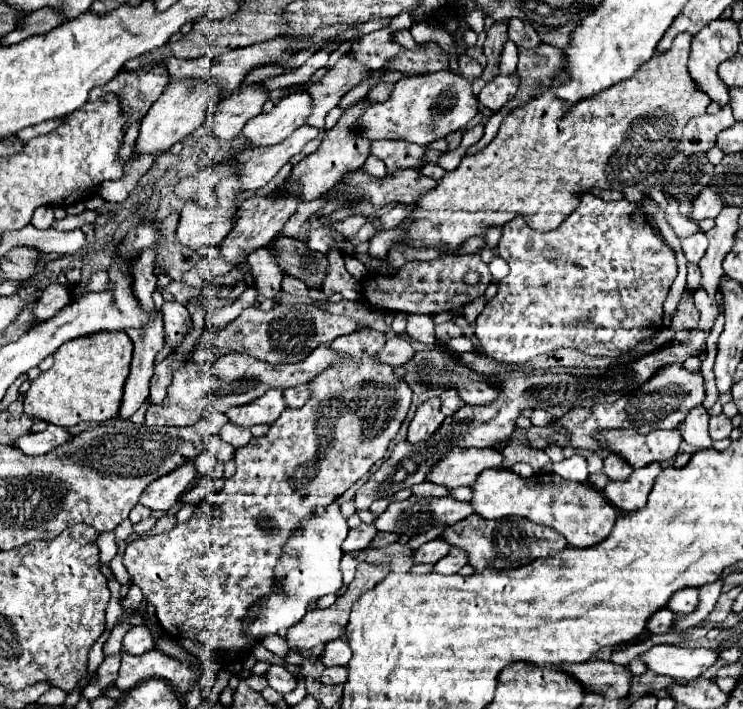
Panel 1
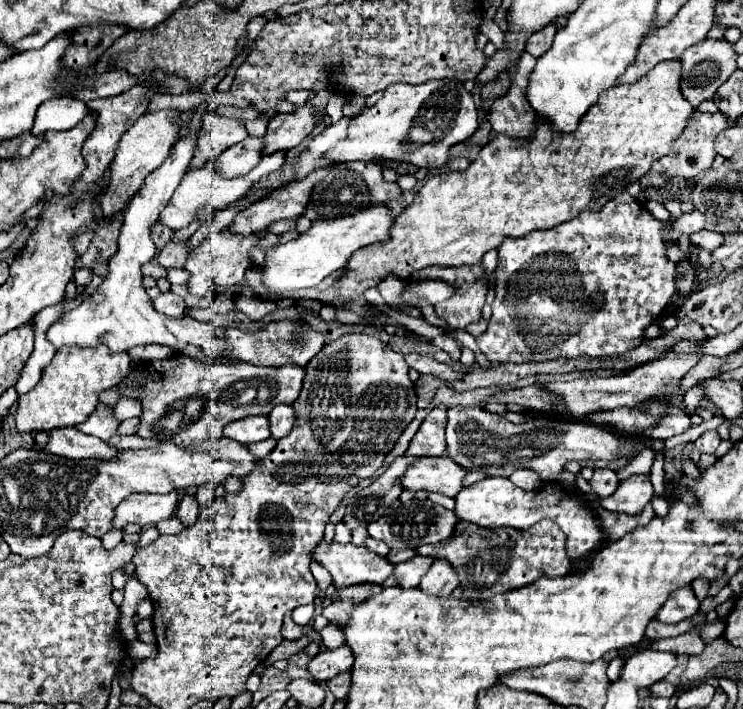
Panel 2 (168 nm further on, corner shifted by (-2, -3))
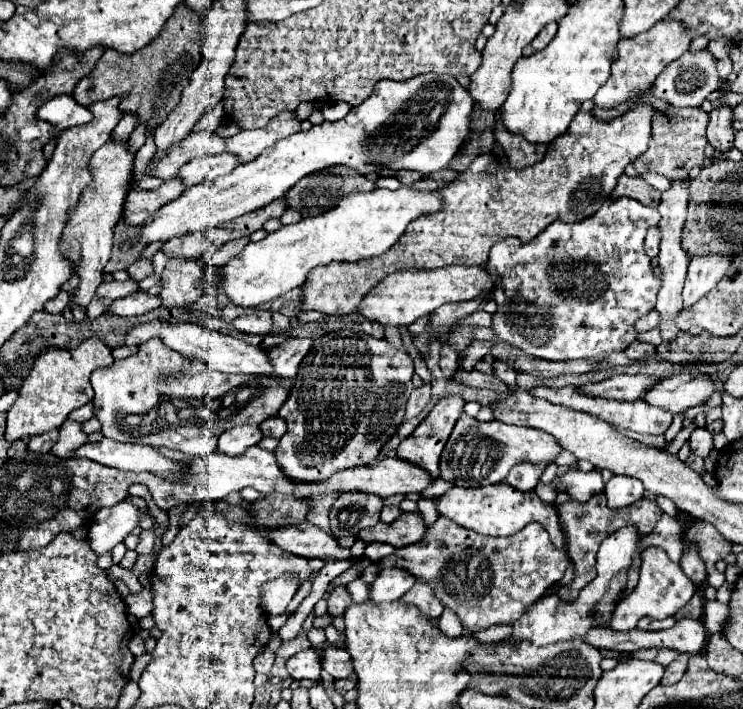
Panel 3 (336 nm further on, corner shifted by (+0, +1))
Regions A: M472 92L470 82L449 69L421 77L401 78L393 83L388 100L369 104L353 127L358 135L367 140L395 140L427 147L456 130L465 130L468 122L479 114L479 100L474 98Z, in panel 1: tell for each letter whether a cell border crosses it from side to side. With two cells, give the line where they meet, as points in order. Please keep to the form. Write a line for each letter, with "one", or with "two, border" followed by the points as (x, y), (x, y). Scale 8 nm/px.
A: one

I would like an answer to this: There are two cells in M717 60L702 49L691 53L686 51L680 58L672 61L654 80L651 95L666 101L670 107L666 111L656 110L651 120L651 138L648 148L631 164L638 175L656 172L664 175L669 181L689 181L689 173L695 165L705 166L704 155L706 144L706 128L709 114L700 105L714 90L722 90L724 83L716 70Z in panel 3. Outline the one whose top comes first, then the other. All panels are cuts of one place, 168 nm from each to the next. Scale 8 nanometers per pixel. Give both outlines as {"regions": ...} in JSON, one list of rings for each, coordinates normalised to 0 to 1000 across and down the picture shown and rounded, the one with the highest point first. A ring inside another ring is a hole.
{"regions":[[[[945,69],[930,75],[923,72],[915,82],[904,86],[880,113],[876,123],[876,134],[896,142],[899,148],[914,152],[942,152],[961,127],[972,127],[974,117],[966,107],[964,99],[965,85]]],[[[902,150],[896,157],[883,155],[876,169],[876,195],[872,209],[849,231],[859,247],[883,243],[894,247],[900,255],[927,255],[927,244],[935,233],[949,234],[948,219],[950,203],[950,181],[954,161],[945,152],[914,152]]]]}

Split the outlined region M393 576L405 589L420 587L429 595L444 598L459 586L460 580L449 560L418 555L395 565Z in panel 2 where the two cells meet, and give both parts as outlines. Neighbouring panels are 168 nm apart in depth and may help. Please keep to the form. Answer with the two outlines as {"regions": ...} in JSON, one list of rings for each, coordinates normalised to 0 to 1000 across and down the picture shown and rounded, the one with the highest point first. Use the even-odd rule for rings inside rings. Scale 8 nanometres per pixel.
{"regions":[[[[560,781],[549,791],[532,797],[529,812],[536,819],[534,825],[545,831],[563,828],[583,791],[579,784]]],[[[585,788],[573,810],[569,811],[564,828],[565,832],[575,834],[577,839],[598,843],[607,839],[618,824],[614,803],[606,797],[604,790]]]]}

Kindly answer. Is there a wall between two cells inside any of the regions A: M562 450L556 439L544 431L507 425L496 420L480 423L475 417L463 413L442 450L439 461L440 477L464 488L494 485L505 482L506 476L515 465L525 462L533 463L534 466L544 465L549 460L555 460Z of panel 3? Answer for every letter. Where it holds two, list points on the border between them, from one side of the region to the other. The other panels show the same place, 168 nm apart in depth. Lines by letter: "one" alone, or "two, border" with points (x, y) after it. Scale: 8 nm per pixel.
A: one

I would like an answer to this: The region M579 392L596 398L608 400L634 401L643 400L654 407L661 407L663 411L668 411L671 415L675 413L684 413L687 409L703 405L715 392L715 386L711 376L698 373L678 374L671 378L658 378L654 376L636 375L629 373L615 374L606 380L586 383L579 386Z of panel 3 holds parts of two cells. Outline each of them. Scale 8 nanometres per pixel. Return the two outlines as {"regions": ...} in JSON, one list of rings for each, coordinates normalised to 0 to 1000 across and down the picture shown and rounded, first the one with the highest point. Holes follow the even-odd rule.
{"regions":[[[[838,525],[808,539],[789,540],[779,544],[779,553],[818,564],[863,564],[864,557],[868,556],[868,551],[872,551],[875,543],[886,540],[888,536],[890,533],[880,530],[849,529]]],[[[925,525],[891,533],[886,540],[875,543],[872,551],[864,557],[864,564],[907,585],[946,571],[961,553],[957,530],[943,525]]]]}

